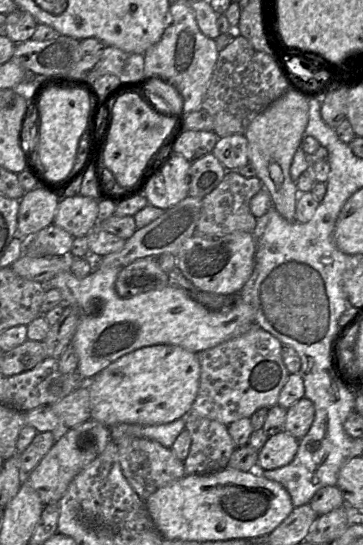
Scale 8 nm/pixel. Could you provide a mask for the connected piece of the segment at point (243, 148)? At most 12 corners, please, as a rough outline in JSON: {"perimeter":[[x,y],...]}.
{"perimeter":[[244,134],[219,138],[212,153],[227,171],[249,163]]}

